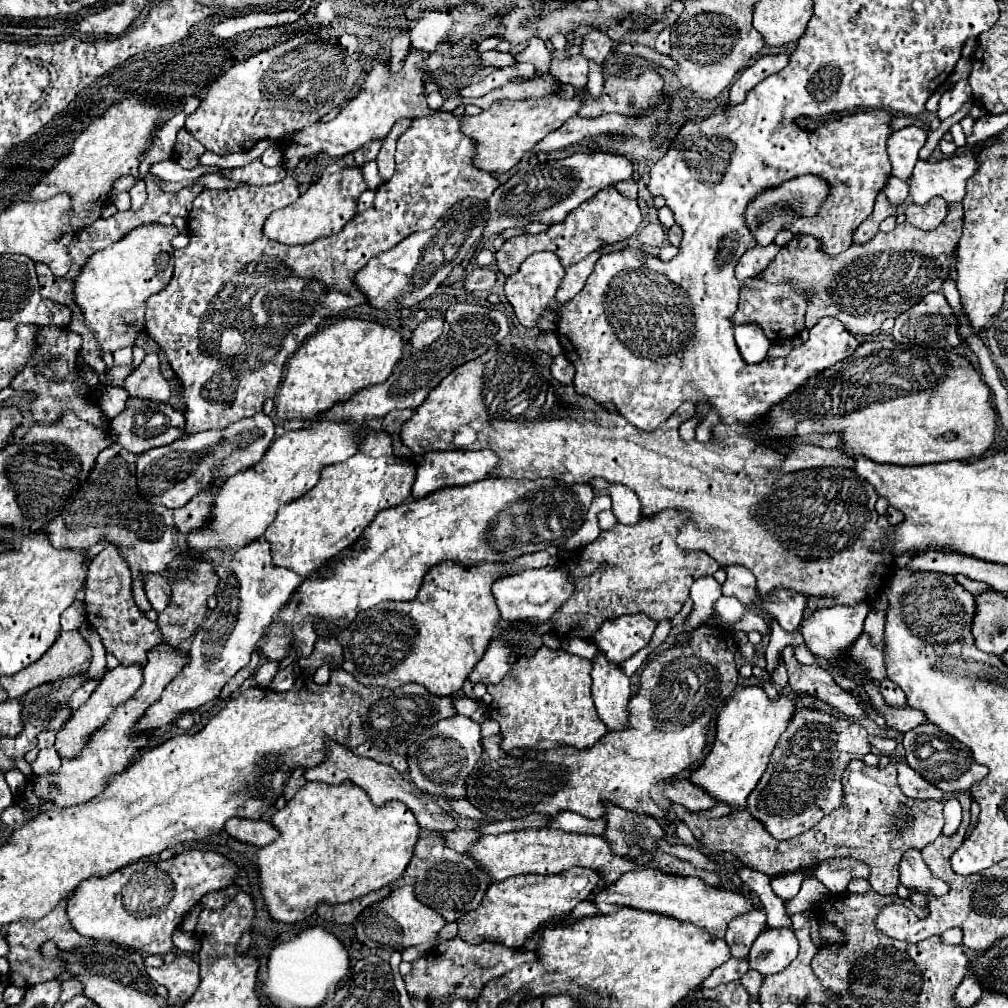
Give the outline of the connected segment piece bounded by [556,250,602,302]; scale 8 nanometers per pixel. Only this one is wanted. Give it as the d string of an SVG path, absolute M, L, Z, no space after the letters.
M602 250L592 252L592 254L586 256L582 262L566 268L566 276L564 276L562 286L558 288L558 294L556 294L558 302L566 302L566 300L574 298L574 296L584 288L584 282L586 282L586 278L590 276L590 272L594 270L594 264L596 264L596 260L598 260L600 256L602 256Z

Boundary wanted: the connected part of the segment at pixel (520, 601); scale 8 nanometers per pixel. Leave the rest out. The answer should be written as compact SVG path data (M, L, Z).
M546 566L538 570L524 570L512 576L504 576L492 586L498 610L506 622L516 622L524 618L536 618L540 622L550 620L550 614L556 614L562 604L574 592L574 576L564 566Z

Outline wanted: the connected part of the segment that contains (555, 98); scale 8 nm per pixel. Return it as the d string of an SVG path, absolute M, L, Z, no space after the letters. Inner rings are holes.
M548 94L536 100L496 100L488 110L478 116L464 116L462 132L478 142L478 156L474 164L486 172L506 172L514 168L524 152L532 150L546 134L560 128L568 118L576 116L582 108L582 98L562 98L560 94Z

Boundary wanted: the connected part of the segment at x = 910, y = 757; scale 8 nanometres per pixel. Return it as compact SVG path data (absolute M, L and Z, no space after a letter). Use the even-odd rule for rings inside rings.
M922 724L910 732L904 734L906 738L906 762L910 768L914 768L922 778L926 778L928 782L932 782L934 786L938 786L940 790L944 792L964 792L964 790L970 790L976 782L980 782L986 774L988 774L988 768L978 764L970 750L966 746L962 746L956 738L948 736L946 732L942 732L938 726L934 724ZM920 738L942 738L946 740L946 748L944 750L936 750L934 746L924 746L920 742Z

